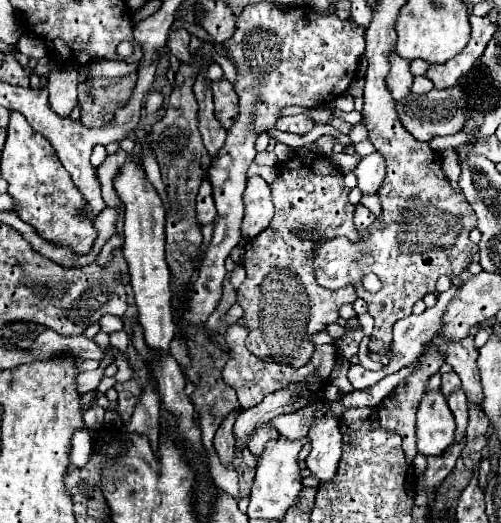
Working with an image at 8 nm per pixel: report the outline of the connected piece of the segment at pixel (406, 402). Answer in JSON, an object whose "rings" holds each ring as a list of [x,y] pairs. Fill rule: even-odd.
{"rings":[[[427,342],[425,344],[425,350],[423,350],[423,356],[419,358],[419,368],[405,382],[399,382],[397,388],[377,408],[379,422],[381,422],[383,430],[391,430],[393,434],[399,434],[403,438],[403,452],[407,456],[409,466],[413,466],[413,460],[417,456],[417,444],[415,444],[415,414],[417,414],[417,408],[419,408],[419,402],[421,402],[421,396],[425,392],[425,384],[427,384],[429,376],[437,374],[443,362],[445,362],[445,358],[439,352],[435,352],[435,348],[431,346],[431,342]]]}

